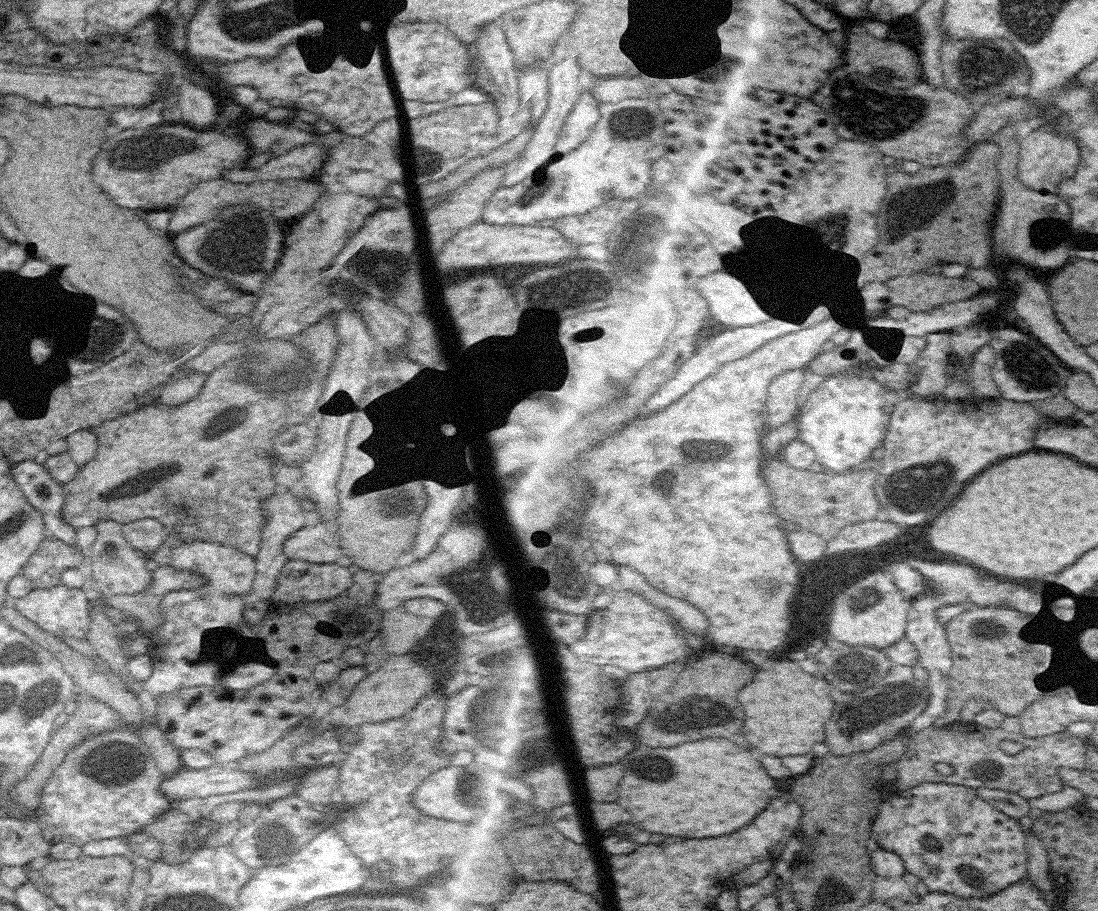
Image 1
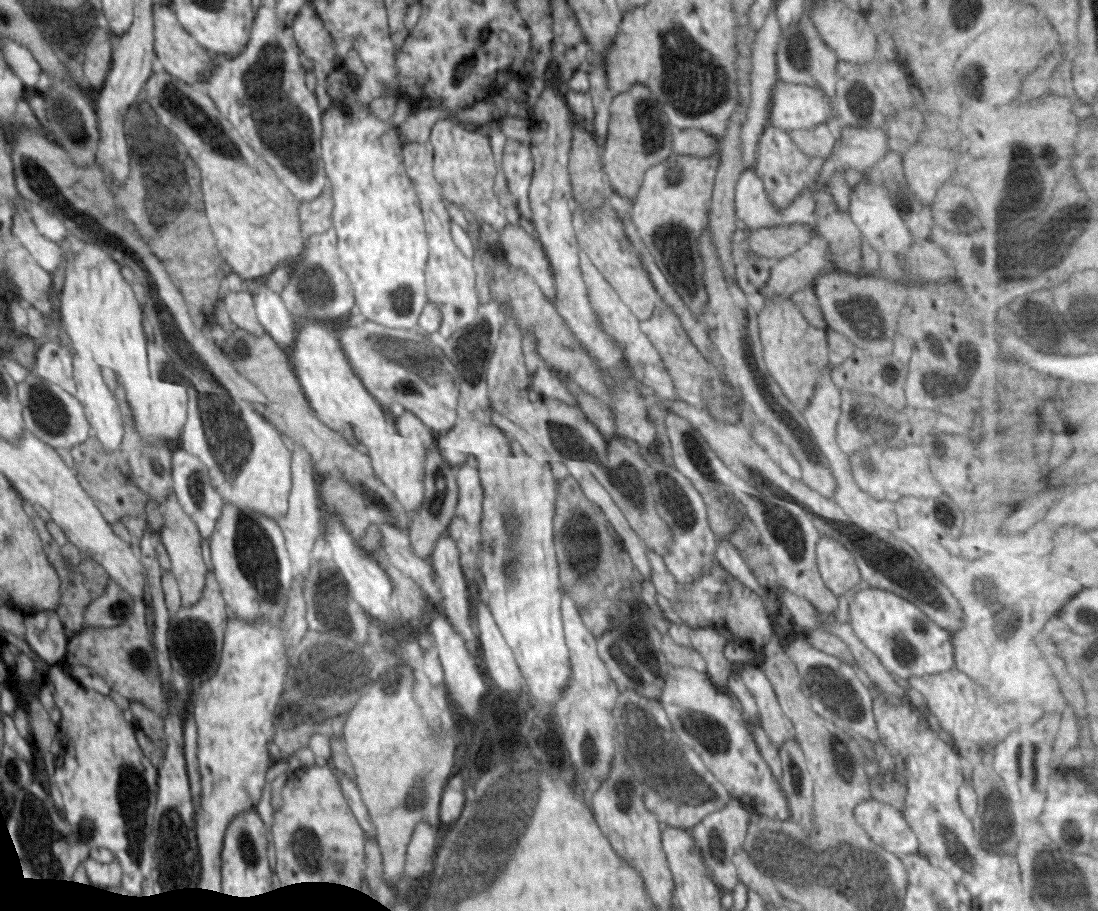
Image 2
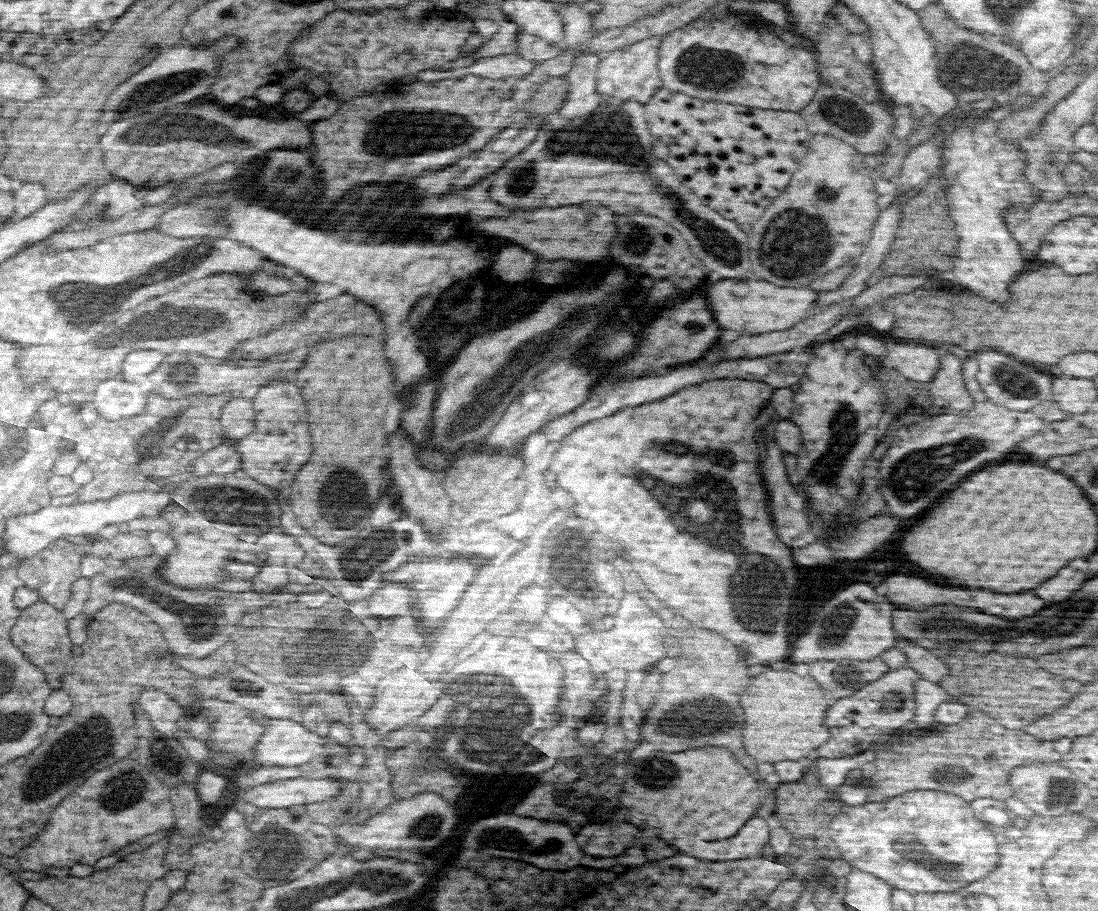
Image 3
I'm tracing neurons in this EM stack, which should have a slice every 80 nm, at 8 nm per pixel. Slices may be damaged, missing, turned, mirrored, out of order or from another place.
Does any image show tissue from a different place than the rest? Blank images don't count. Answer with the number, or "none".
2

